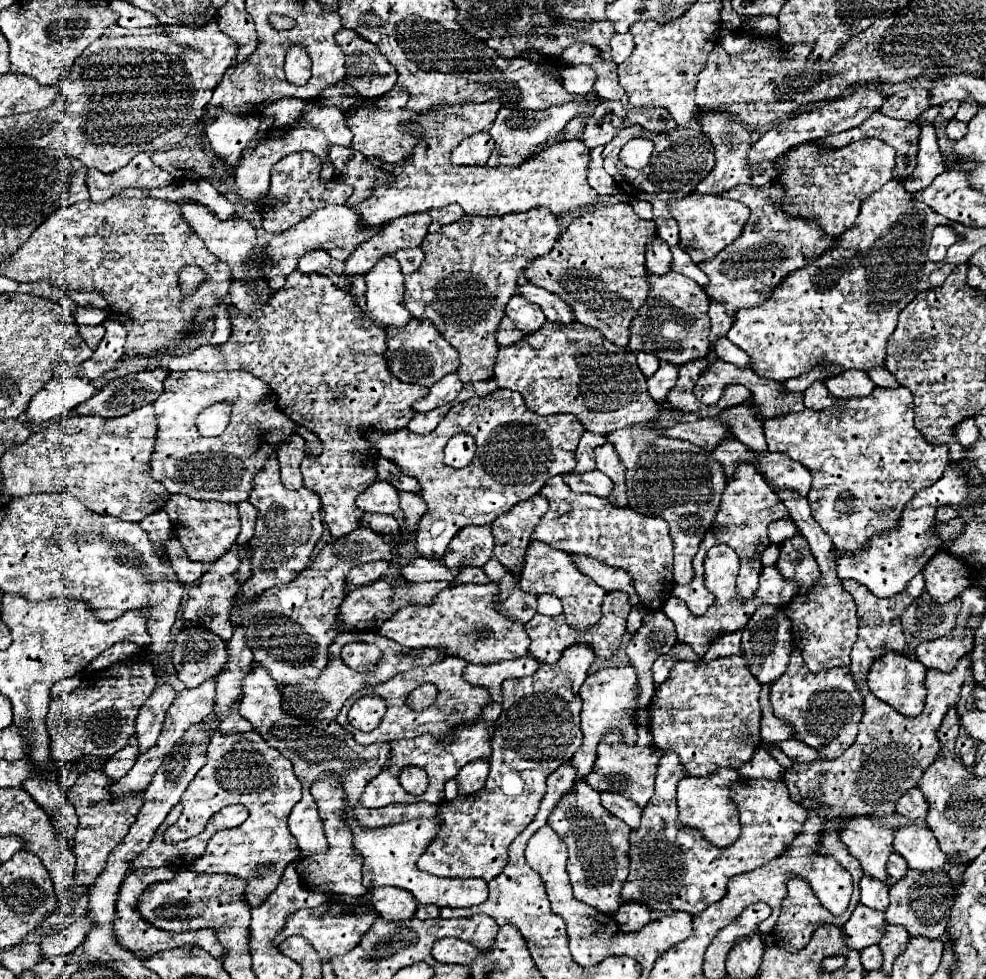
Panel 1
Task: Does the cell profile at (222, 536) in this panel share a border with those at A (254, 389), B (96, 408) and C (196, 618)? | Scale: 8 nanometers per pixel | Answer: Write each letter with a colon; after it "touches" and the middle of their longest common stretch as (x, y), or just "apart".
A: touches (203, 499)
B: apart
C: touches (221, 555)

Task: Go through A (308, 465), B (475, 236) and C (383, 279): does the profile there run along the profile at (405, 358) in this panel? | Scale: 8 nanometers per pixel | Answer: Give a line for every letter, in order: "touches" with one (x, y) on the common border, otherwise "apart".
A: touches (390, 369)
B: touches (442, 337)
C: touches (397, 327)

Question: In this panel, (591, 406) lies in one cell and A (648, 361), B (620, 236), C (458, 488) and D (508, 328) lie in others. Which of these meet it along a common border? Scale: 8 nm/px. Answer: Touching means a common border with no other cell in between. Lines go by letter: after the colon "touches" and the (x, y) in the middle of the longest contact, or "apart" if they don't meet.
A: touches (638, 366)
B: touches (602, 334)
C: touches (539, 413)
D: touches (512, 344)

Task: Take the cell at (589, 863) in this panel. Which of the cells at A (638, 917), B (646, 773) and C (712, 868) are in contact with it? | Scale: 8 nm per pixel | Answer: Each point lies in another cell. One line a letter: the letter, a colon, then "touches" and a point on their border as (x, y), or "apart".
A: touches (617, 910)
B: touches (591, 786)
C: touches (628, 867)

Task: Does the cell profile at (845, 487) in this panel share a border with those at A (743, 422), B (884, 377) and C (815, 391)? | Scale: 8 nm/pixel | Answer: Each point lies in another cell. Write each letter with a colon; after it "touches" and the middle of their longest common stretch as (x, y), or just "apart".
A: touches (765, 436)
B: touches (887, 388)
C: touches (821, 409)

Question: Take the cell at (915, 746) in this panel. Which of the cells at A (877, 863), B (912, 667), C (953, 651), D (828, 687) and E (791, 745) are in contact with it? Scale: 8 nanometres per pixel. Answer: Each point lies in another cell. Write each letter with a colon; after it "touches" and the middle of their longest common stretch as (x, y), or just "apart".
A: touches (860, 816)
B: touches (898, 711)
C: touches (949, 671)
D: touches (852, 742)
E: touches (805, 762)

